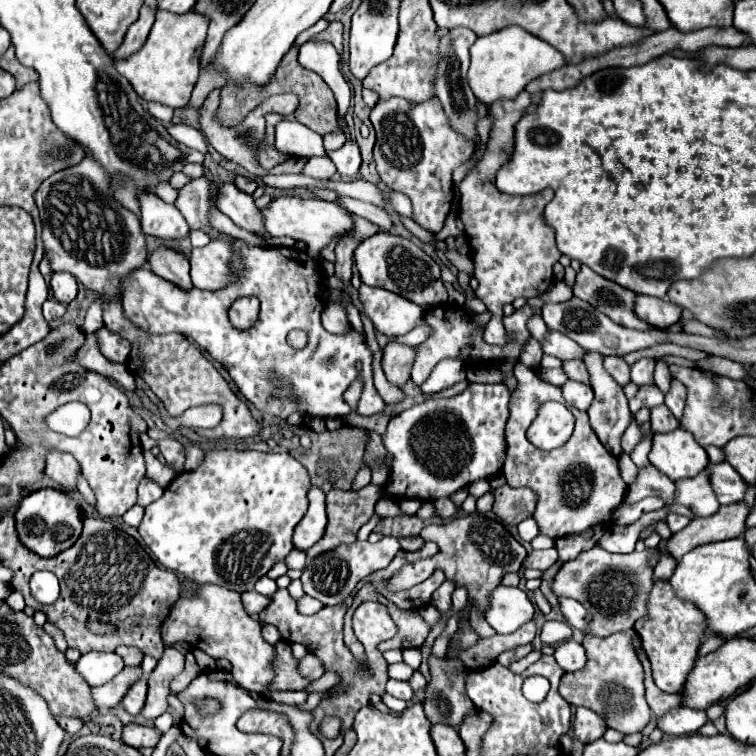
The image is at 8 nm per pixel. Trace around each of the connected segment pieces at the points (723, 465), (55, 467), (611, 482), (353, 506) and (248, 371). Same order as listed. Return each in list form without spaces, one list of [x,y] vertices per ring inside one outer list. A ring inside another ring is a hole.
[[[728,461],[708,463],[708,471],[710,471],[708,479],[712,483],[712,491],[720,505],[730,505],[744,499],[746,483]]]
[[[52,451],[46,455],[46,475],[54,479],[64,491],[76,491],[80,465],[72,455]]]
[[[516,363],[514,367],[514,375],[518,379],[518,387],[516,391],[512,391],[512,403],[510,403],[510,417],[506,423],[506,461],[502,467],[502,473],[508,481],[510,487],[530,487],[532,491],[538,493],[538,505],[536,505],[536,513],[534,519],[540,527],[540,531],[544,535],[550,535],[554,539],[564,537],[564,535],[572,535],[572,533],[582,533],[594,525],[604,525],[612,521],[612,511],[622,503],[624,493],[626,493],[626,483],[620,477],[618,471],[618,459],[614,459],[612,453],[608,453],[606,447],[602,447],[600,439],[596,439],[596,433],[592,431],[590,423],[588,423],[588,415],[584,411],[578,411],[576,407],[570,407],[564,397],[562,397],[562,389],[556,385],[546,383],[544,379],[540,379],[534,369]],[[540,401],[562,401],[564,405],[568,405],[568,409],[574,413],[576,417],[576,427],[572,437],[558,449],[552,451],[542,451],[534,445],[530,445],[530,441],[526,439],[526,429],[532,423],[532,417],[536,417],[536,411],[540,407]]]
[[[372,485],[370,489],[362,489],[360,497],[364,495],[364,503],[358,503],[358,491],[342,491],[330,489],[326,493],[326,513],[328,513],[328,527],[324,537],[308,549],[308,559],[334,549],[340,543],[352,543],[358,535],[358,529],[370,519],[374,513],[374,505],[380,499],[380,487]]]
[[[232,239],[232,247],[230,271],[236,281],[220,291],[202,291],[196,287],[192,291],[180,291],[174,283],[160,279],[150,269],[130,273],[122,287],[124,315],[146,333],[180,333],[198,343],[212,359],[226,367],[242,397],[262,413],[280,419],[288,419],[290,413],[336,419],[352,411],[358,415],[384,411],[386,403],[378,395],[372,379],[374,353],[366,343],[366,335],[352,327],[344,335],[332,335],[320,323],[324,311],[324,299],[318,295],[324,287],[320,263],[300,249],[258,247],[242,239]],[[250,295],[260,299],[260,317],[250,329],[240,331],[230,323],[228,309],[238,297]],[[292,327],[308,333],[308,345],[300,351],[286,343],[286,333]],[[274,331],[284,333],[278,335]],[[356,361],[362,361],[362,371],[356,371]],[[356,379],[362,379],[362,397],[356,409],[352,409],[344,401],[344,391]]]

